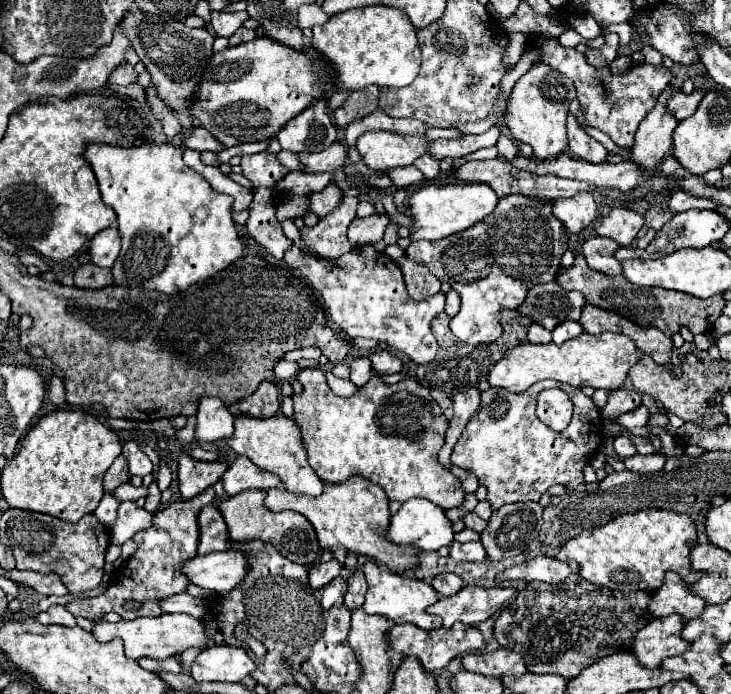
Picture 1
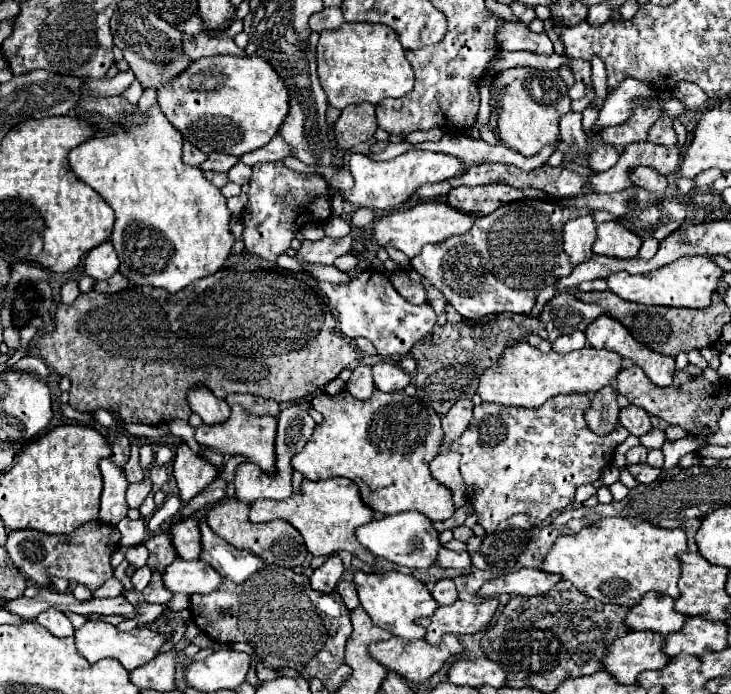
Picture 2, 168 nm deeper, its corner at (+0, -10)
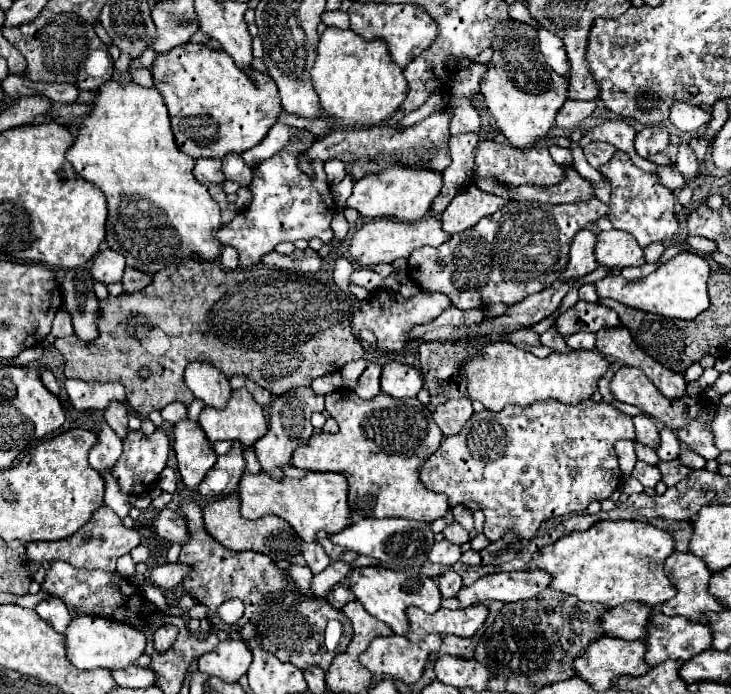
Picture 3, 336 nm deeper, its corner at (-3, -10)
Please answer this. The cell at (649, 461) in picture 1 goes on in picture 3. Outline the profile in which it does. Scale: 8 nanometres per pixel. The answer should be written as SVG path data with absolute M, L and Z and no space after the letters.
M637 462L633 468L633 478L637 478L645 488L655 488L655 484L661 480L661 472L657 466L649 466L645 462Z

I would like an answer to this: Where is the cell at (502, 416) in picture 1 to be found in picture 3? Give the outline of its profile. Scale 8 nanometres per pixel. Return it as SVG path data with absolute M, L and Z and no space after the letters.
M543 400L535 408L507 406L501 412L475 412L463 430L441 440L435 454L421 468L421 482L435 492L449 496L449 504L463 504L485 514L483 534L499 540L507 528L515 528L523 538L531 538L543 520L583 512L591 500L609 498L621 482L621 470L613 444L621 438L635 440L631 416L619 412L611 404L583 400L579 404L563 404L559 400Z

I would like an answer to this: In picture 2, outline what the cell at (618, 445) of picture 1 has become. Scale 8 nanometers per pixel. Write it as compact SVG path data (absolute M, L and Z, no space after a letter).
M636 446L632 450L628 450L626 458L628 458L628 464L640 464L640 462L646 462L646 454L648 450L644 446Z

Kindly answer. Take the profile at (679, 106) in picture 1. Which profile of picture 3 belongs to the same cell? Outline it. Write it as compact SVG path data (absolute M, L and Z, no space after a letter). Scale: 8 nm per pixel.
M665 124L645 126L635 136L635 150L641 158L657 154L669 146L669 130Z

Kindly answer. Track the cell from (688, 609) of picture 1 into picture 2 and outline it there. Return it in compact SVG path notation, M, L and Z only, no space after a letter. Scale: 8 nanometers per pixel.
M648 592L640 604L632 606L624 624L630 630L648 630L658 632L662 636L672 634L682 628L686 616L674 612L674 600L668 596L660 596L656 592Z

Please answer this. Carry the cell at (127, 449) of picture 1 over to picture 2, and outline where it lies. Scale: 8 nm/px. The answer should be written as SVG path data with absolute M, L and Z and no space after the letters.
M154 464L148 472L150 472L150 480L152 480L154 486L162 486L162 484L168 480L168 472L166 472L164 466L156 466L156 464Z

